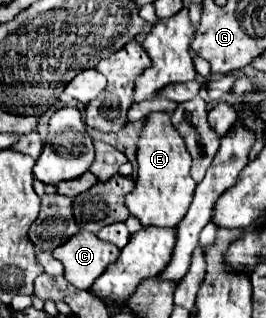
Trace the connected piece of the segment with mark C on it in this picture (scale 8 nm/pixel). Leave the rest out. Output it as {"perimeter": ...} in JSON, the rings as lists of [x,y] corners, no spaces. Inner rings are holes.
{"perimeter":[[[78,231],[52,253],[64,265],[66,281],[86,291],[106,271],[106,267],[116,263],[120,257],[120,249],[116,245],[100,241],[88,231]]]}

